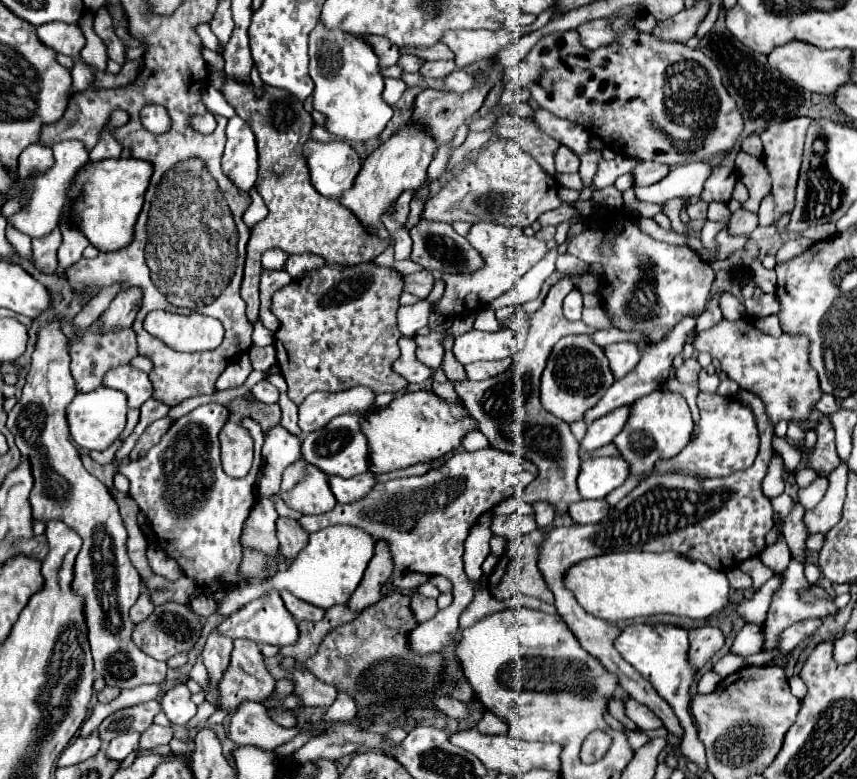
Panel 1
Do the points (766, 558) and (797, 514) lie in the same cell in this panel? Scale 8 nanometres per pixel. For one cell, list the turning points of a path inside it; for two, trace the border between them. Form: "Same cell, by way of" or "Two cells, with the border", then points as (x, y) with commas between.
Two cells, with the border (782, 527), (785, 540), (787, 541), (787, 544), (789, 545), (789, 550), (791, 551), (791, 554), (793, 556)

